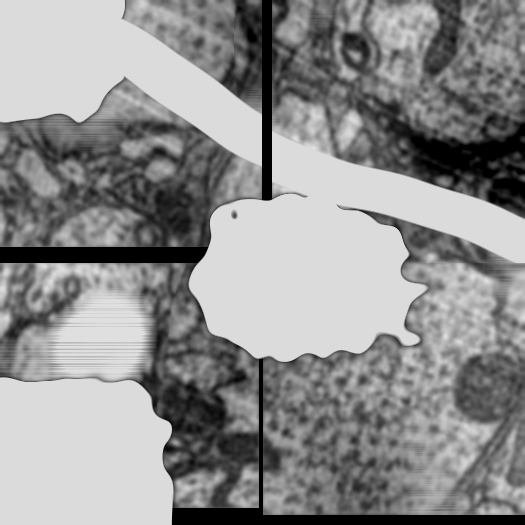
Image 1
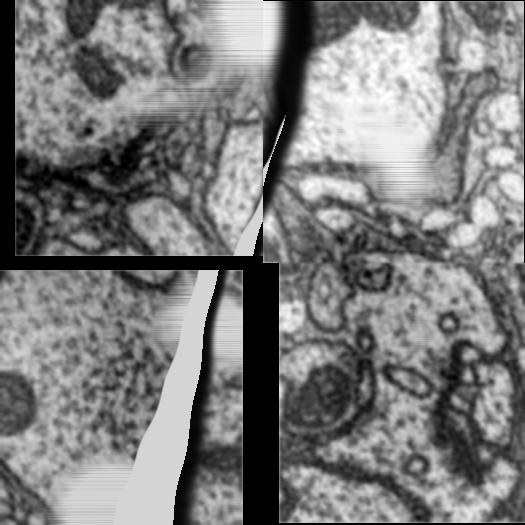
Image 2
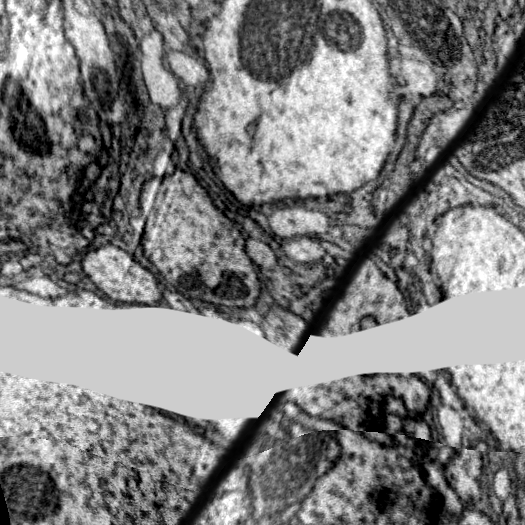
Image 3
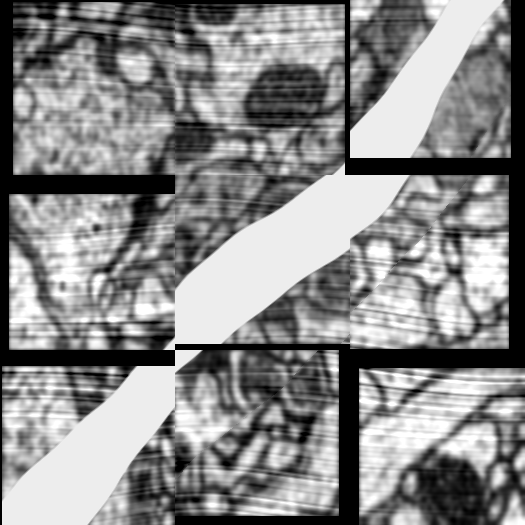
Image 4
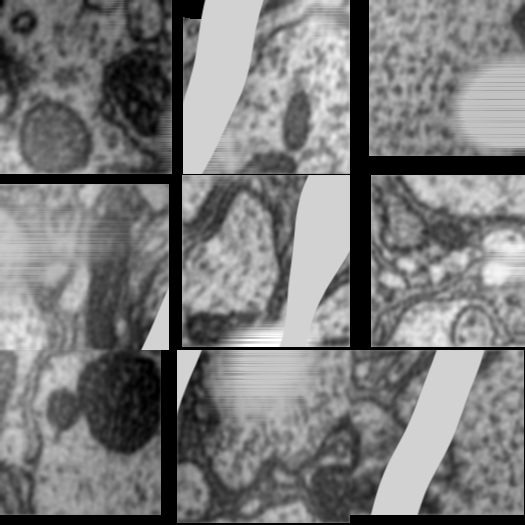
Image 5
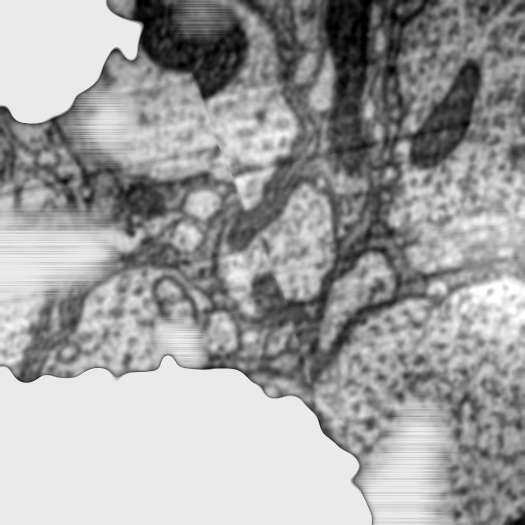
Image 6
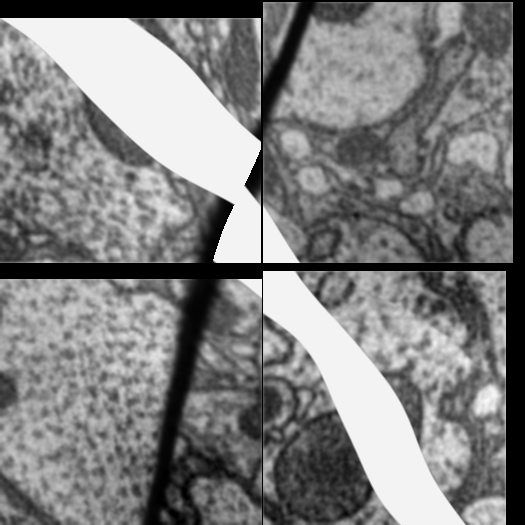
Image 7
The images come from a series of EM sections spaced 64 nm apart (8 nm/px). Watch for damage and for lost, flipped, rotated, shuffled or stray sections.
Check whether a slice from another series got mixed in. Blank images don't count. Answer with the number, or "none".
4

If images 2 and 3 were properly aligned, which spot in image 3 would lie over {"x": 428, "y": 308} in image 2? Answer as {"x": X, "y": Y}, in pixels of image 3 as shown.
{"x": 347, "y": 312}

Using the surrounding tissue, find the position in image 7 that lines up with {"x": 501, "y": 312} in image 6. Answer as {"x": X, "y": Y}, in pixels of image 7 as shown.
{"x": 57, "y": 290}

